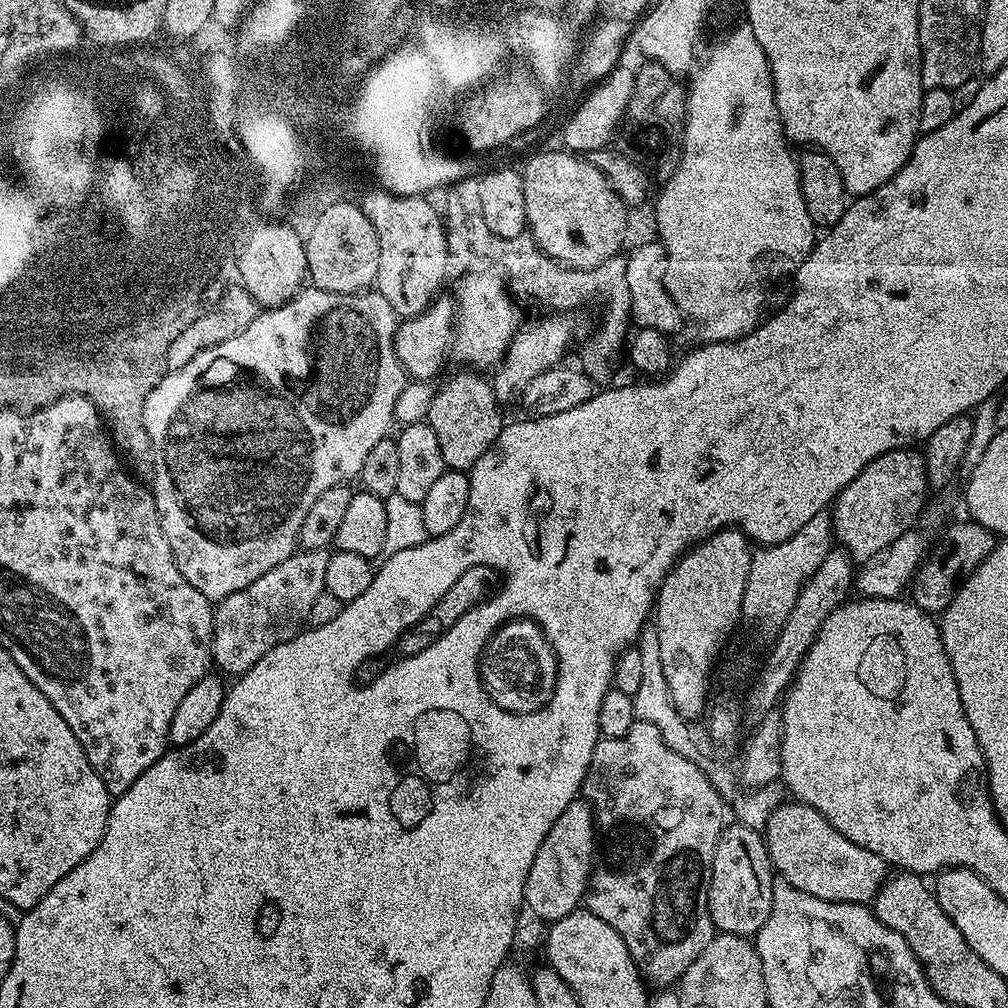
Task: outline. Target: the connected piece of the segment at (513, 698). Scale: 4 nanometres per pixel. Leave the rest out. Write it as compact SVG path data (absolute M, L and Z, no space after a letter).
M521 618L510 620L496 629L496 633L488 640L488 645L480 653L480 680L484 684L486 694L495 704L502 706L507 712L536 712L552 701L552 692L556 688L556 654L548 637L540 630L534 620Z

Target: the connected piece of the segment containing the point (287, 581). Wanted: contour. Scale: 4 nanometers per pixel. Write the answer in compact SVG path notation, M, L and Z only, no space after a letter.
M297 550L286 562L278 562L274 570L266 570L262 578L215 605L212 658L225 677L243 676L262 654L301 632L310 614L310 605L318 599L318 594L325 592L328 557L325 550Z

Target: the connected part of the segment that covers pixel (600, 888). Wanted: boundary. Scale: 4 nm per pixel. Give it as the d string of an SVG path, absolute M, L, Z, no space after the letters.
M635 720L630 726L630 730L626 730L626 734L622 734L622 738L601 738L596 743L594 754L590 758L590 766L586 770L582 796L583 799L591 803L594 809L598 833L598 855L595 857L592 872L588 876L588 891L584 893L583 903L589 912L598 914L598 918L602 918L602 922L606 922L610 926L614 926L614 930L618 930L622 942L626 942L626 950L630 950L630 954L640 970L640 975L649 985L675 985L690 966L690 962L694 962L694 958L698 958L698 954L702 954L702 950L706 950L706 946L711 942L714 935L710 910L708 909L708 879L714 862L716 843L720 833L726 827L726 819L724 820L726 803L719 796L718 790L711 784L709 773L704 773L702 768L699 763L670 750L670 747L666 746L666 742L663 741L662 733L658 730L657 725Z

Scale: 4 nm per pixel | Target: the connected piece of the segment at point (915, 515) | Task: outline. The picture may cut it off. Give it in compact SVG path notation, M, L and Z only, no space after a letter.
M893 448L892 451L874 458L858 474L858 478L854 478L854 482L840 491L834 501L830 515L839 547L849 552L853 561L873 560L919 518L929 495L927 492L930 492L928 471L919 451L912 448Z

